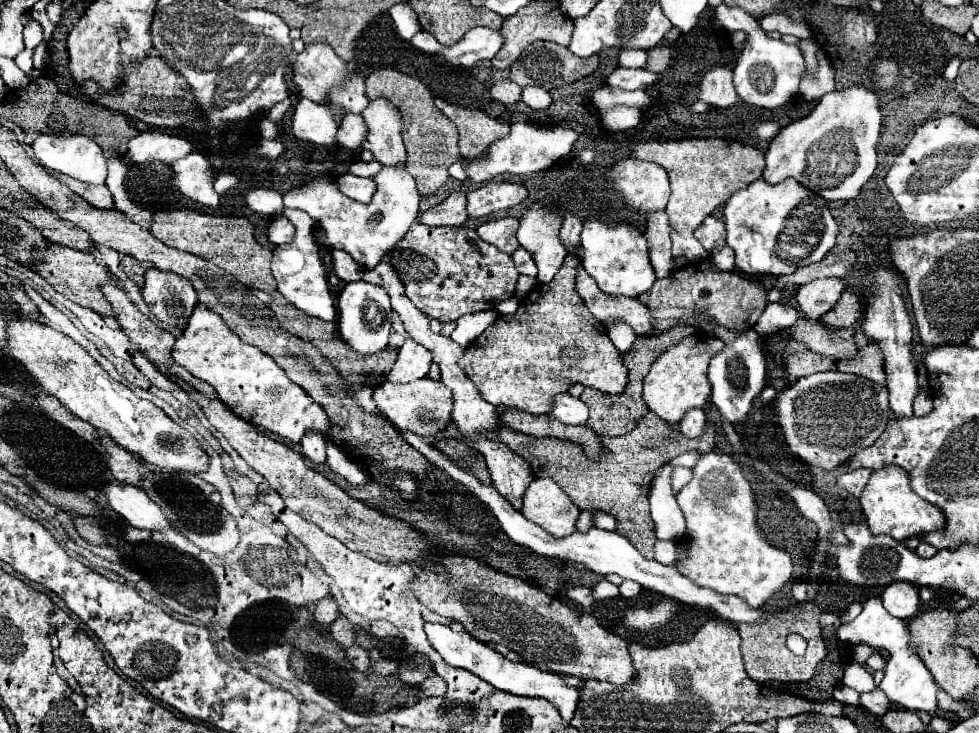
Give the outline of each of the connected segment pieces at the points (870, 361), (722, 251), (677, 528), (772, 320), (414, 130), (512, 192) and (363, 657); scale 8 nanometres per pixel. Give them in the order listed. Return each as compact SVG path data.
M868 343L866 347L862 347L862 351L854 359L838 359L836 367L842 373L862 375L880 385L886 385L886 377L882 369L882 353L878 351L878 347L874 347L874 343Z
M728 245L714 249L710 253L710 261L718 271L734 271L734 251Z
M662 465L650 487L650 511L656 527L658 539L678 539L686 531L684 513L680 511L672 491L670 491L670 465Z
M768 303L764 313L760 315L758 323L754 325L754 331L758 335L772 335L772 333L778 333L778 329L792 327L798 317L800 317L800 313L790 305Z
M378 69L366 79L366 97L370 101L384 97L402 113L402 139L408 149L408 173L416 179L420 195L432 195L448 181L448 165L460 159L458 129L456 125L434 105L432 93L418 79L396 71Z
M486 183L466 193L466 213L468 217L486 217L490 213L504 211L522 203L526 195L528 189L518 183Z
M352 645L350 649L346 649L346 657L350 659L350 663L358 669L358 671L368 671L370 667L370 657L368 657L368 651L358 647L358 645Z

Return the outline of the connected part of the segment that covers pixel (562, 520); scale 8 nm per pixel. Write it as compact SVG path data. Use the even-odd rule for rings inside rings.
M534 479L526 493L524 493L524 507L520 509L522 515L546 529L556 539L566 537L576 531L576 519L580 509L570 503L568 495L550 479ZM572 505L572 509L570 509Z

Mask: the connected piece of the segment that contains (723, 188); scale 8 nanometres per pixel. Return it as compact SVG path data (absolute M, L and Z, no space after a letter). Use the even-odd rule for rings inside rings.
M676 139L676 141L640 141L630 157L642 161L654 161L670 175L672 197L666 205L672 227L672 255L686 257L690 261L708 259L708 251L698 243L694 231L698 225L732 193L760 179L764 171L764 155L748 145L730 139Z

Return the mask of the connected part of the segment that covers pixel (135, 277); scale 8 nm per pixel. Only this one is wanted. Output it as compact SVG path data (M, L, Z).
M124 255L122 257L122 261L120 261L120 269L128 275L128 279L132 279L138 287L142 287L142 283L144 283L144 273L150 269L152 265L150 263L138 263L136 259L130 259L128 255Z

